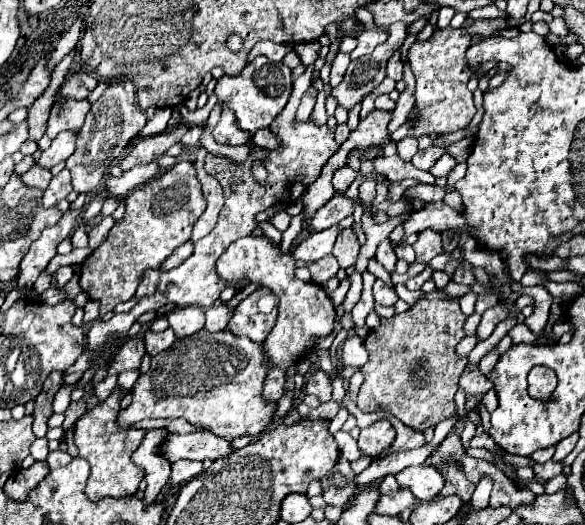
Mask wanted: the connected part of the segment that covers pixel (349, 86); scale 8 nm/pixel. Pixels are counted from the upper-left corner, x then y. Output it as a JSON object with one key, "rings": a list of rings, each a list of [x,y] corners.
{"rings":[[[393,24],[389,26],[389,40],[379,44],[371,54],[361,56],[359,60],[351,62],[341,84],[331,88],[331,96],[337,100],[339,106],[351,110],[359,104],[371,90],[375,90],[385,78],[385,66],[391,54],[401,48],[407,24]]]}

